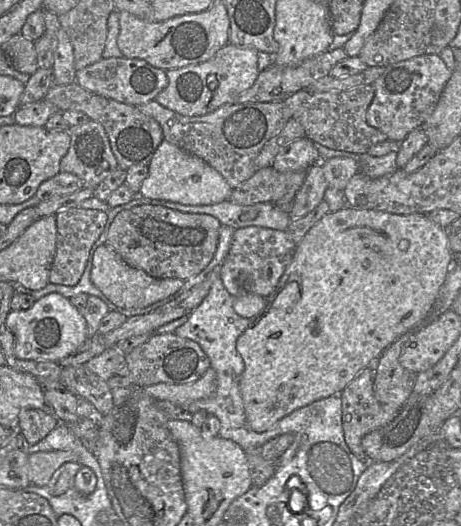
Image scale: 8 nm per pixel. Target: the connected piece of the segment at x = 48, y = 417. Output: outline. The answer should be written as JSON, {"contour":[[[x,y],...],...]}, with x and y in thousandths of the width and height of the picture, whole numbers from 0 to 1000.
{"contour":[[[56,776],[39,791],[39,812],[59,846],[98,833],[128,804],[119,791],[78,776]]]}

